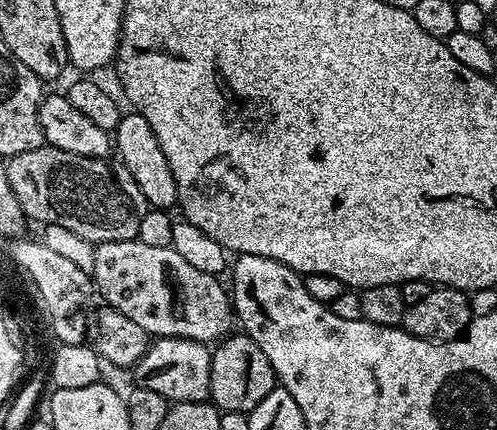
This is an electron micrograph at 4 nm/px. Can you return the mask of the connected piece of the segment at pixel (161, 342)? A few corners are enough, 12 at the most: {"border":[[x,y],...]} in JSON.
{"border":[[156,338],[134,373],[169,403],[208,402],[213,351]]}

